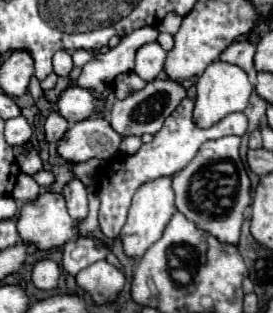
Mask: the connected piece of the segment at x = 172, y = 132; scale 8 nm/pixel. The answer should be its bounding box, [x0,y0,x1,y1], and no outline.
[98,97,248,239]

